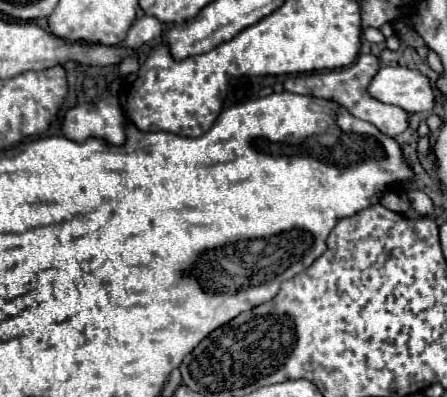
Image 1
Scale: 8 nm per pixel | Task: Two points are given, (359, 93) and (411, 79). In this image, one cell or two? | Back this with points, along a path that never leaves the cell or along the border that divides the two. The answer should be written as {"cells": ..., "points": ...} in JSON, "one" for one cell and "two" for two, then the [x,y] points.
{"cells":"two","points":[[384,66],[380,67],[379,73],[373,78],[369,86],[371,96],[385,104],[400,106],[410,115]]}

